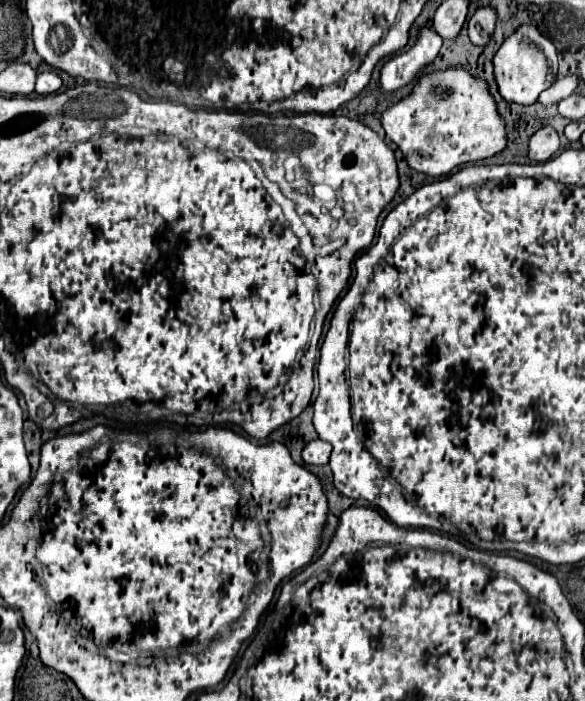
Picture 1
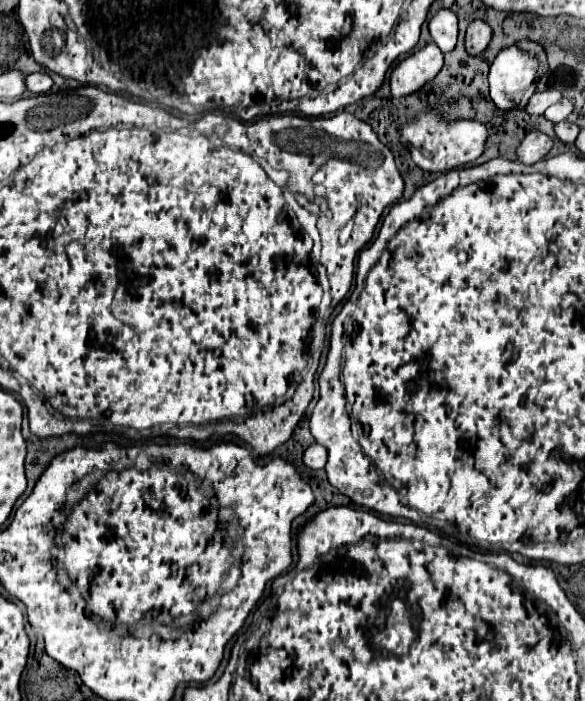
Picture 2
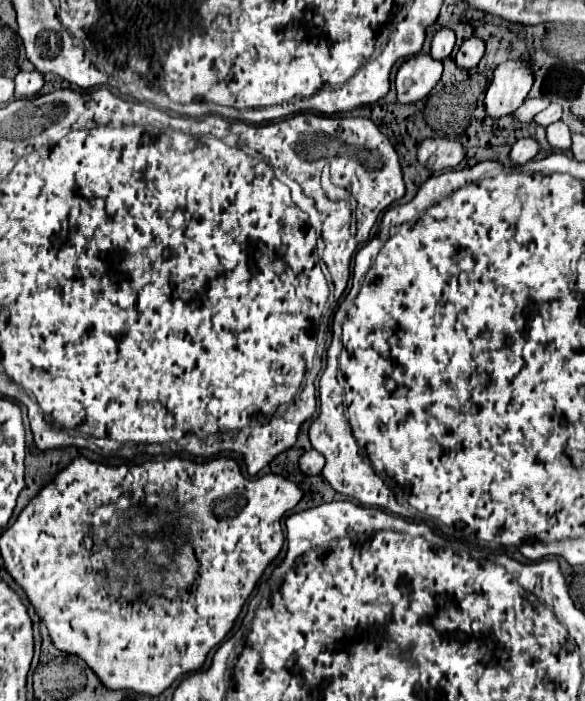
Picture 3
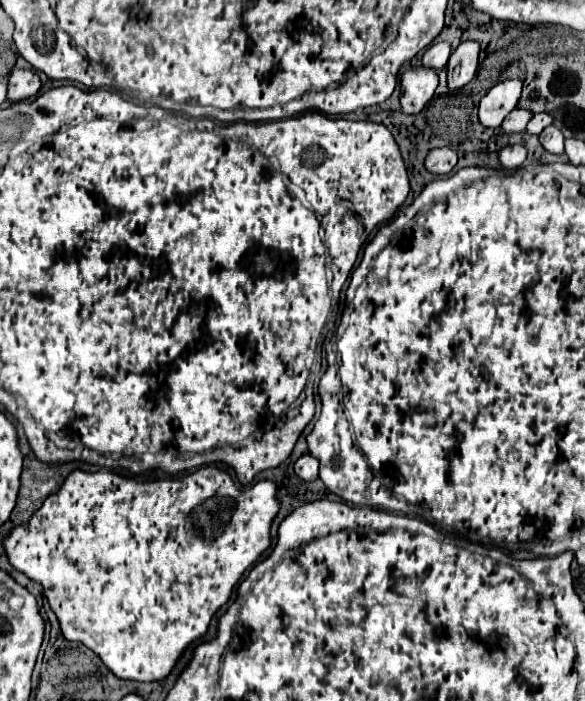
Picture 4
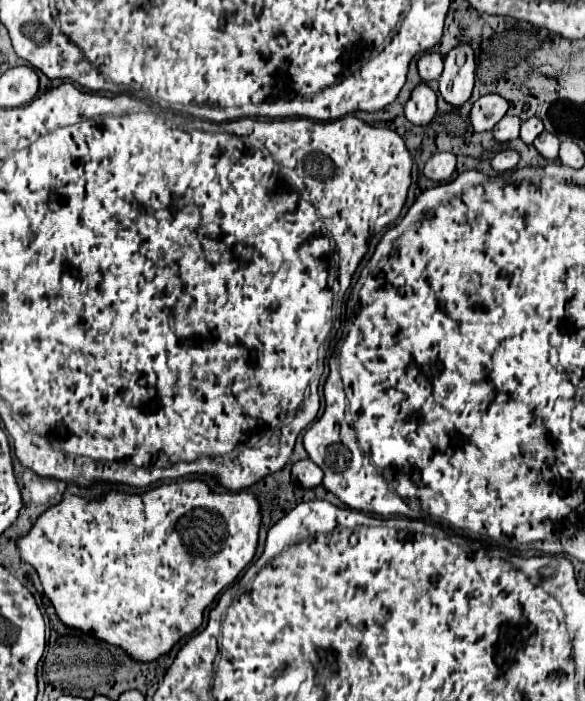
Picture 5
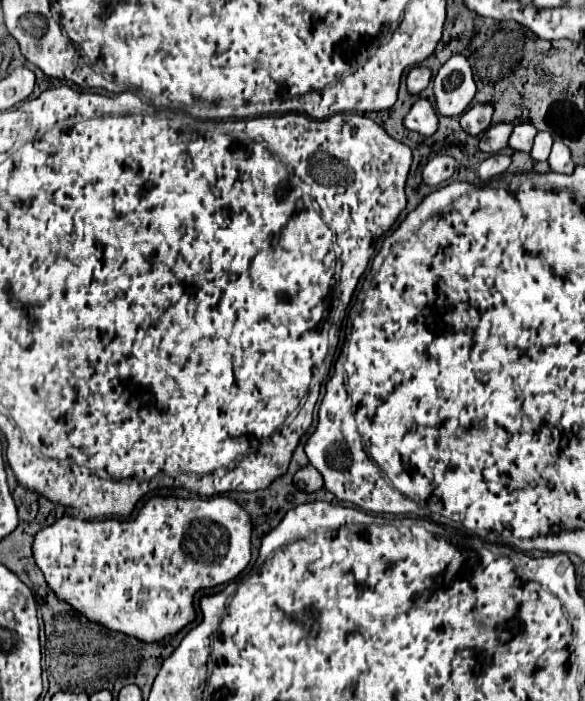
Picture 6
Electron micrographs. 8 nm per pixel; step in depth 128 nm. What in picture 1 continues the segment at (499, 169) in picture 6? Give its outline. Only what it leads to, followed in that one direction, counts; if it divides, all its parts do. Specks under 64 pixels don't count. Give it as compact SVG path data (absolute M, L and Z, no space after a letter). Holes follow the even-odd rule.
M544 126L540 128L532 138L530 138L530 160L536 162L546 162L550 160L560 148L560 138L558 132L552 126Z

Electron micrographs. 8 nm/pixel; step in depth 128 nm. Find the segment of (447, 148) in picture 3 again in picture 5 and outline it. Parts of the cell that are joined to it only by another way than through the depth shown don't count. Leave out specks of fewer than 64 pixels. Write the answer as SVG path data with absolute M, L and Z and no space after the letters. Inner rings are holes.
M440 152L440 154L434 154L428 162L426 162L426 168L424 168L424 174L434 180L434 182L440 182L440 180L448 180L452 176L456 168L456 156L450 154L450 152Z

